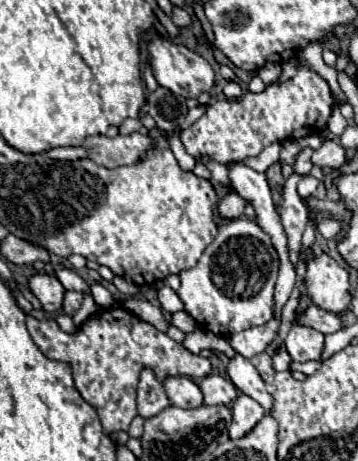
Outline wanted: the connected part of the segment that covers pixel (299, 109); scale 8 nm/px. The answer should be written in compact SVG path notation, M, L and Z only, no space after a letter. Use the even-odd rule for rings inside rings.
M301 66L297 74L285 82L271 82L263 92L247 92L243 98L223 98L207 106L207 112L189 128L181 132L185 150L199 160L199 154L213 158L219 164L241 162L259 156L261 150L273 142L299 140L305 134L321 132L333 110L333 94L325 78Z

